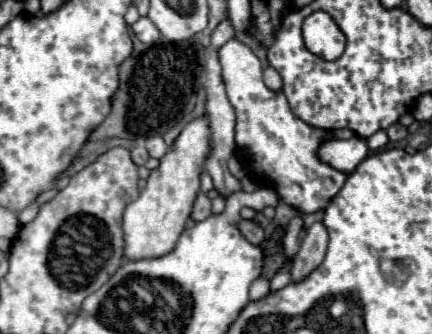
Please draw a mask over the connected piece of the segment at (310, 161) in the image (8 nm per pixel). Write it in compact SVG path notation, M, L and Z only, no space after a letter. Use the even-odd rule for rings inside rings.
M237 39L227 41L219 49L219 61L223 67L223 83L229 103L237 113L235 143L245 161L249 179L257 185L273 187L277 195L299 213L317 213L339 193L347 181L347 173L333 169L319 159L319 147L323 141L331 141L333 133L325 129L313 129L313 125L301 121L291 109L283 91L271 91L263 83L263 67L253 51Z

